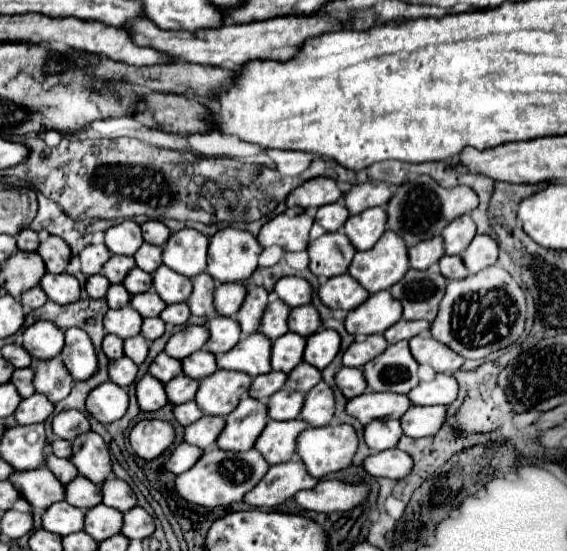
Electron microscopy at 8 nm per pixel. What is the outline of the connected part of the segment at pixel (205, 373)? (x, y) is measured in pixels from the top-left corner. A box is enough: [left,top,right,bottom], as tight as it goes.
[182,350,218,380]

